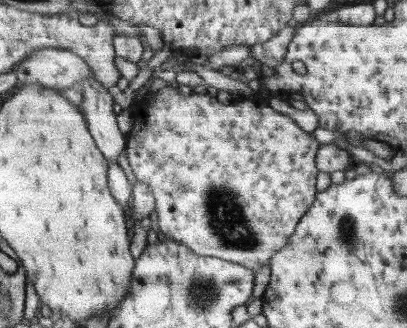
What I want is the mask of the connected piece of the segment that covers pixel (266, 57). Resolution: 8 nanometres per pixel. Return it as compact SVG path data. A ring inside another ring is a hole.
M286 26L274 38L252 46L251 62L256 60L260 64L273 69L278 67L280 63L284 63L286 52L289 50L289 45L297 34L298 27Z

